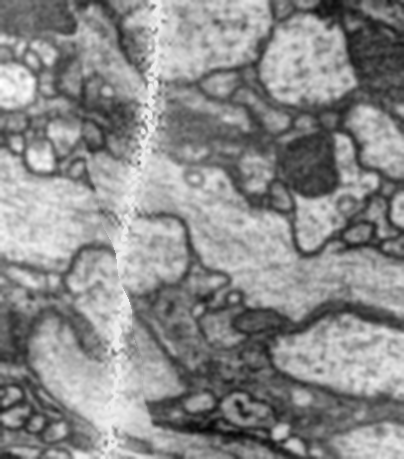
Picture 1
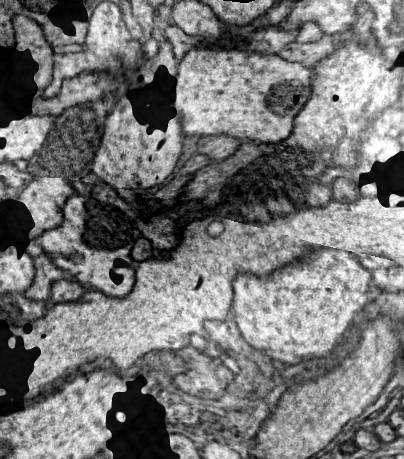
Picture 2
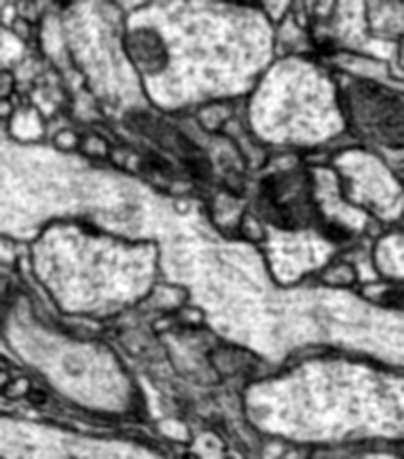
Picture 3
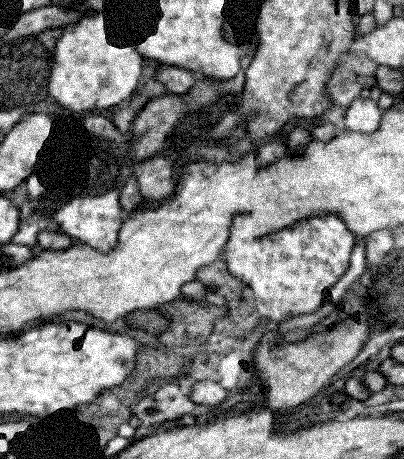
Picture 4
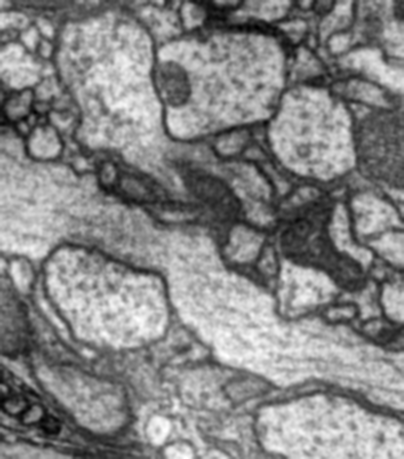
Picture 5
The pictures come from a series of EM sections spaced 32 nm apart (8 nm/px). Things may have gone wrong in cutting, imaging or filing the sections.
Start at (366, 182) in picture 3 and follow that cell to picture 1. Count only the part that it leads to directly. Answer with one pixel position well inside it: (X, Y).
(383, 146)

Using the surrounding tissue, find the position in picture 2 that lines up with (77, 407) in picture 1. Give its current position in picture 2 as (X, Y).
(350, 413)

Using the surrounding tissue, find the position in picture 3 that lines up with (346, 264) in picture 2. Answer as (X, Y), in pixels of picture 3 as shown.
(53, 235)

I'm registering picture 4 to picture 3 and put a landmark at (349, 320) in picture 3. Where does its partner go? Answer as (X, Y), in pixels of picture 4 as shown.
(41, 283)

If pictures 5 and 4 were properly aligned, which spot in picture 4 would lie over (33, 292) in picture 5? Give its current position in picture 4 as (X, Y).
(363, 267)

